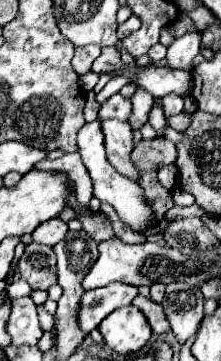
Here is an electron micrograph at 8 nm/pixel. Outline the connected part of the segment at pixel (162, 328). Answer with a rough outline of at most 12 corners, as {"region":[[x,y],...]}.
{"region":[[139,295],[133,305],[143,311],[153,333],[171,331],[163,307]]}

